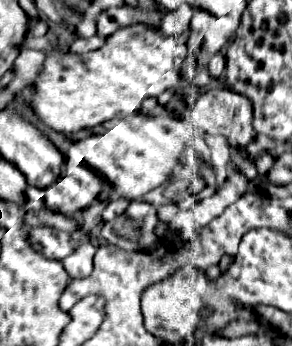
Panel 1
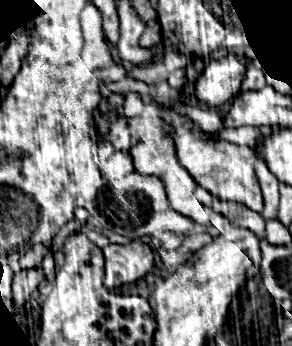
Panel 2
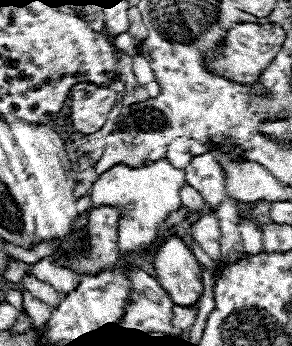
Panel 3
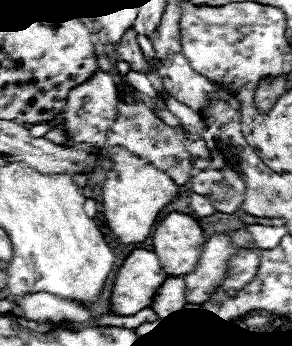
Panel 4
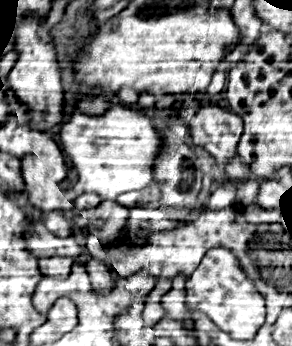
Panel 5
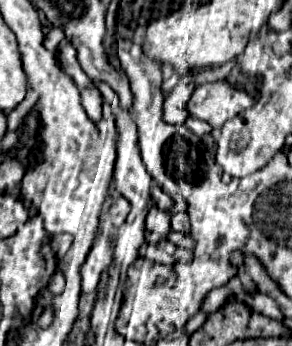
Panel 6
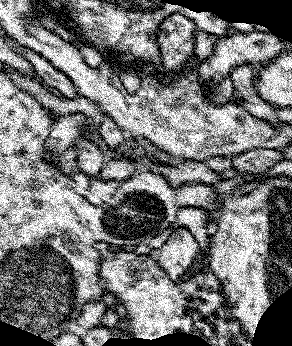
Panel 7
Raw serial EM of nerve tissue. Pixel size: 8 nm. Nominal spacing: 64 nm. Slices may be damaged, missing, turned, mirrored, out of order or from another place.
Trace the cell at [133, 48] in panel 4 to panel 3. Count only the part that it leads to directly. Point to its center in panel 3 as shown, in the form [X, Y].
[118, 21]

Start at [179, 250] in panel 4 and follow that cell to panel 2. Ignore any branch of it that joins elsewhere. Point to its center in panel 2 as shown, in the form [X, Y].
[220, 80]

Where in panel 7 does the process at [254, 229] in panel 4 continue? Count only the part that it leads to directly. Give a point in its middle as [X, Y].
[92, 58]

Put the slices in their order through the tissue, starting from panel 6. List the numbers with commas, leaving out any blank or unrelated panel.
6, 7, 2, 3, 5, 1, 4

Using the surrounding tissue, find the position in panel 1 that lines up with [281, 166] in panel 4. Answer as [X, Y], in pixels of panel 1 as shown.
[146, 296]

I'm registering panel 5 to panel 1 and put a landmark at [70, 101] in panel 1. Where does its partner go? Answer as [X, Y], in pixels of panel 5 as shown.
[95, 63]

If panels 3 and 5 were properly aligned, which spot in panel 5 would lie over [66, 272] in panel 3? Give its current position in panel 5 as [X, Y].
[77, 47]

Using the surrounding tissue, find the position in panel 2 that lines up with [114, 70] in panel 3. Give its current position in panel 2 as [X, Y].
[83, 256]

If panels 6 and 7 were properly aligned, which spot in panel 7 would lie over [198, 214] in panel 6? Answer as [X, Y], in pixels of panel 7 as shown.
[75, 203]

